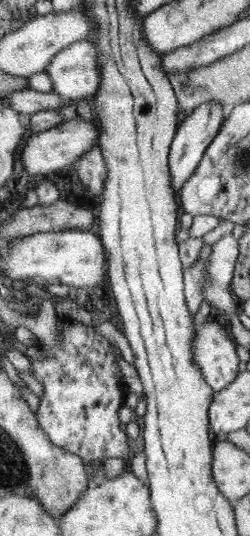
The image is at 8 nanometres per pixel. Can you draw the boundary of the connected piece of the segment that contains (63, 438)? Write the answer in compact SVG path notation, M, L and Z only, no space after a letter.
M57 317L57 326L62 345L60 347L50 347L43 345L38 340L36 347L48 351L46 359L42 359L42 361L31 360L32 375L44 386L44 394L40 398L39 408L35 413L36 420L38 420L42 431L50 438L51 443L64 448L66 452L74 454L82 460L86 476L90 480L94 477L96 464L100 464L106 459L120 458L126 466L131 462L127 444L128 436L119 420L119 410L120 407L124 406L127 386L116 364L116 355L111 349L113 344L97 333L92 325Z

